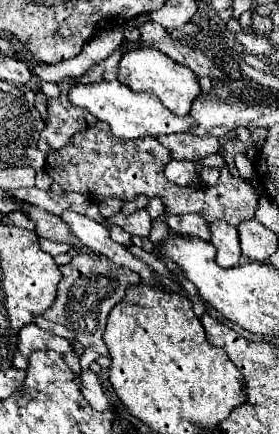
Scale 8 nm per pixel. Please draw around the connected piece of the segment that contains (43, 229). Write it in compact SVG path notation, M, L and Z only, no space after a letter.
M17 201L23 205L23 211L29 213L29 217L35 221L37 229L35 233L39 237L47 237L47 239L53 239L53 241L61 241L61 243L69 243L73 249L81 249L81 241L69 231L67 223L55 215L55 213L49 213L49 211L43 211L39 207L33 207L29 203L23 203L23 201Z

